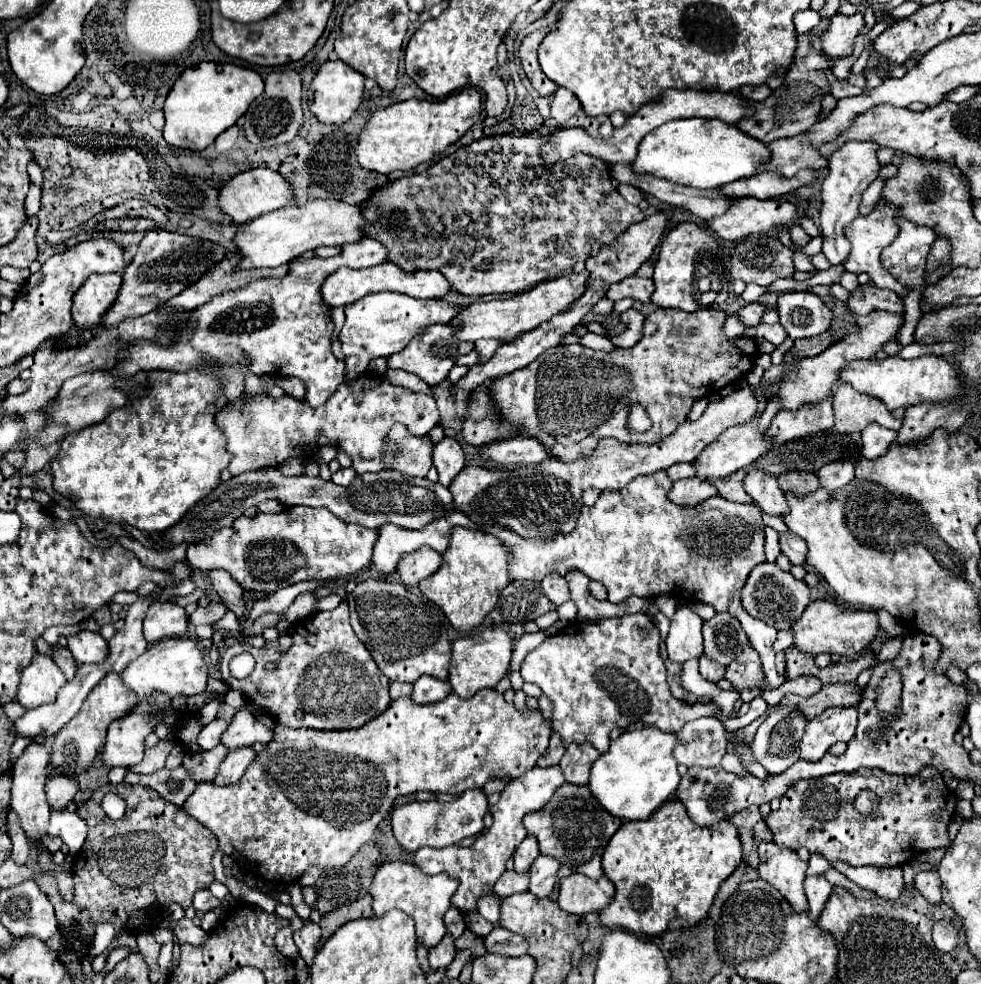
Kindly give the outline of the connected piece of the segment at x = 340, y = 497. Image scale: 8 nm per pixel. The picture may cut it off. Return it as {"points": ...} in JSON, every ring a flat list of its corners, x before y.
{"points":[[271,467,267,471,249,471,239,477,231,477,213,489,205,499,201,499,195,507,191,507,189,515,185,515,171,531,165,531,161,537,171,541,173,545,181,541,197,543,207,535,213,535,221,527,231,527,233,519,243,515,243,509,259,505,265,499,277,499,283,505,309,505,309,507,327,507,331,513,339,515,347,523,363,523,365,527,383,527,393,523,405,529,423,529,431,521,445,517,455,509,453,495,449,487,441,483,433,483,429,479,405,477,397,471,379,471,359,475,349,487,339,487,333,481,323,481,321,477,283,477,279,469]]}

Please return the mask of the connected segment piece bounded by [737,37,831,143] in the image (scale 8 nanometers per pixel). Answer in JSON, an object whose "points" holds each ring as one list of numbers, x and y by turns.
{"points":[[799,37,795,63,785,75,785,83,779,89,775,89,769,99,757,105,757,113,753,117,741,119,737,127,755,139,761,139,763,143,771,143,781,137,793,137,793,135,805,133,817,121,817,113,821,109,821,97,829,93,831,89,823,73,825,67,829,67,829,59,823,53,815,53,811,49,809,37]]}

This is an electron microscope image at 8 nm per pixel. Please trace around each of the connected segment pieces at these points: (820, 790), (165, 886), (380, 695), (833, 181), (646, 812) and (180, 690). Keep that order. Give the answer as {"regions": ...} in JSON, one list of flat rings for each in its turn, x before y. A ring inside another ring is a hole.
{"regions":[[[931,767,911,779,907,779,905,775,893,777,885,771,859,769,853,773,833,773,825,775,823,779,811,779,811,783,795,783,795,787,789,787,787,795,783,795,781,807,765,817,765,823,773,831,773,841,779,847,791,847,793,851,799,847,807,847,811,853,819,853,831,861,845,861,851,867,899,867,913,861,917,852,950,848,952,842,947,835,947,827,955,815,955,809,957,799,953,799,953,793,945,785,943,775,931,771],[861,791,873,791,877,795,879,803,869,815,855,809,855,797],[919,831,931,831,929,839,926,835,917,836]],[[107,783,95,789,93,795,83,805,79,805,77,813,89,823,89,835,73,861,73,879,75,879,73,903,89,913,93,927,97,927,99,923,111,923,115,927,115,937,119,937,125,929,135,933,149,931,155,925,159,925,159,921,165,919,163,911,167,905,177,903,183,909,191,907,195,891,205,889,215,879,211,865,211,859,217,851,215,833,211,833,209,827,205,827,191,815,187,815,183,807,163,801,159,793,151,787],[107,791,113,791,125,799,127,811,123,819,113,821,101,809,101,797]],[[341,601,341,605,333,611,319,611,317,615,309,617,309,619,301,619,295,625,293,635,293,645,287,653,279,653,279,643,271,641,267,643,267,649,255,649,251,645,245,643,235,643,231,647,225,649,221,661,219,661,219,669,223,675,223,681,235,689,241,689,243,695,247,695,259,709,271,713,277,721,281,721,287,727,311,727,311,729,333,729,333,731,341,731,341,729,359,729,365,723,369,723,371,719,375,719,377,715,381,715,389,705,391,705,391,697,389,697,389,679,379,671,379,667,375,665,375,661,371,659,371,653,363,647,363,643,357,639,351,623,349,623,349,607,345,601],[249,651,255,657,255,671,247,677,247,679,235,679,229,673,229,661,243,653],[267,661,277,661,277,669,275,671,265,671,265,663],[301,709,305,713,303,721,295,719,295,711]],[[849,141,845,143,843,149,839,149,835,155,829,157,829,171,833,175,827,175,823,181,821,197,823,197,823,207,821,207,821,235,823,235,823,253,833,265,843,265,843,259,849,255,849,241,843,235,843,229,859,215,859,203,861,203,861,193,867,189,871,181,877,179,879,173,879,161,877,161,877,143,871,141]],[[659,727,625,731,613,739,609,751,593,763,587,785,591,795,605,811,621,821,647,821,679,787,681,775,673,757,676,740,676,734,663,733]],[[189,637,183,639,165,639,159,643,153,643,141,657,133,659,121,673,119,673,123,685,133,691,139,699,139,703,147,703,151,695,163,693,171,701,175,697,193,697,205,691,207,687,207,677,209,677,209,667,207,659,197,647,195,641]]]}

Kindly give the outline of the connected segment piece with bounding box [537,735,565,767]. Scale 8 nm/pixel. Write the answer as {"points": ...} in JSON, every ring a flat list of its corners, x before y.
{"points":[[551,735,549,747,547,747,547,751,539,757,537,765,539,765,539,767,551,767,551,765,557,765,559,759,563,757,563,753,565,753,563,743,559,743,559,737,557,737,557,735]]}

